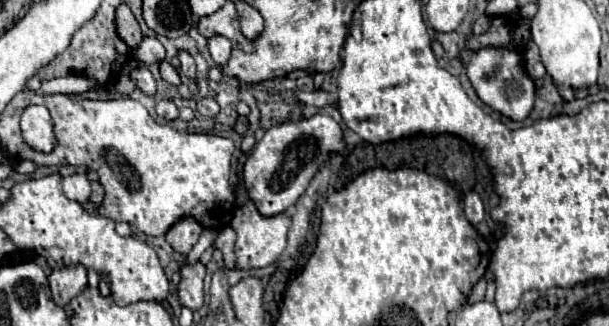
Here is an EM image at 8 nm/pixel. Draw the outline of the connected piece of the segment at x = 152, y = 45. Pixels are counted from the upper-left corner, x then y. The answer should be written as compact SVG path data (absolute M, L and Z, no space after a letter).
M144 37L142 43L132 49L132 55L144 63L144 65L152 65L152 63L158 63L158 61L164 61L166 57L166 51L162 47L162 43L158 39L152 39L152 37Z

